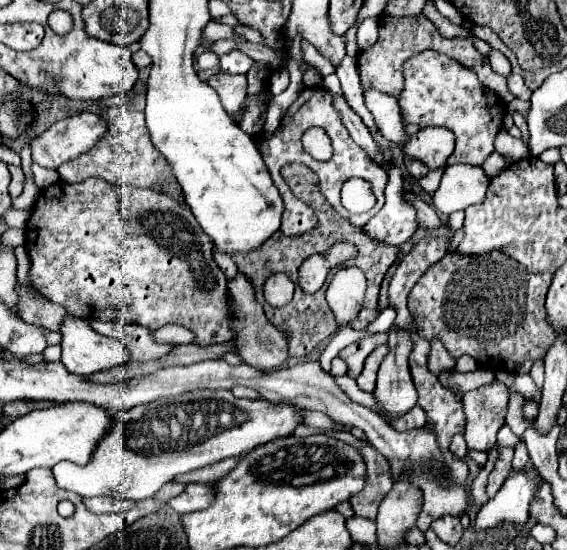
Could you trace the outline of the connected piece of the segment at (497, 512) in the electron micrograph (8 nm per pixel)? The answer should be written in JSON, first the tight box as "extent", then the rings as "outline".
{"extent":[476,467,542,531],"outline":[[[534,467],[514,471],[500,491],[480,509],[476,517],[476,531],[486,531],[502,523],[512,523],[520,529],[528,521],[528,507],[540,483],[542,477]]]}

